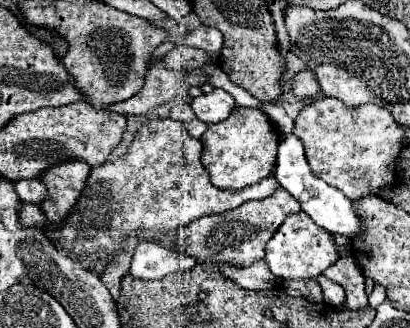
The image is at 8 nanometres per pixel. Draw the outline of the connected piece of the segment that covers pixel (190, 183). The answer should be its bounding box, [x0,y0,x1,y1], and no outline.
[19,118,279,276]

